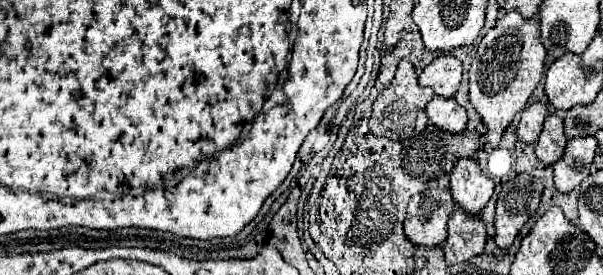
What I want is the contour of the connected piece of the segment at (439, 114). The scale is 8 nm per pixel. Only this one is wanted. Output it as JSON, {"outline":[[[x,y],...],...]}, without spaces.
{"outline":[[[434,96],[428,106],[426,106],[426,116],[428,116],[428,122],[446,130],[446,132],[452,132],[452,134],[458,134],[466,128],[466,110],[454,100],[454,98],[438,98]]]}

